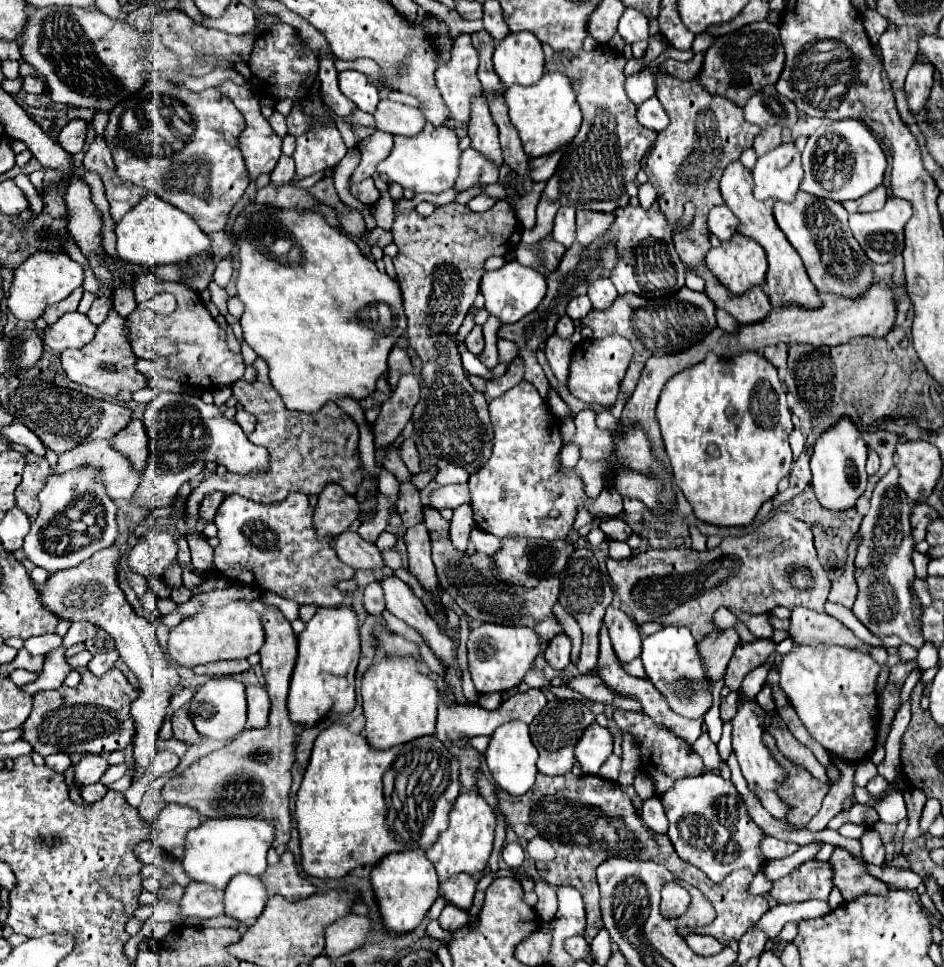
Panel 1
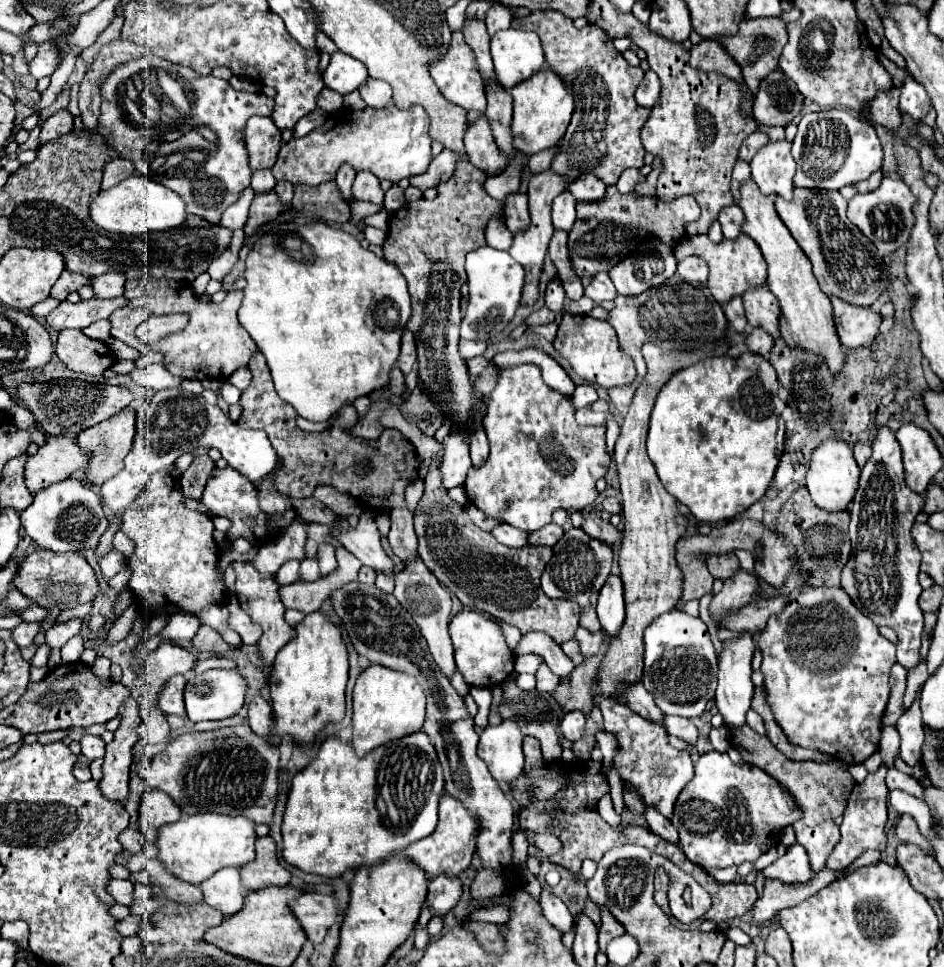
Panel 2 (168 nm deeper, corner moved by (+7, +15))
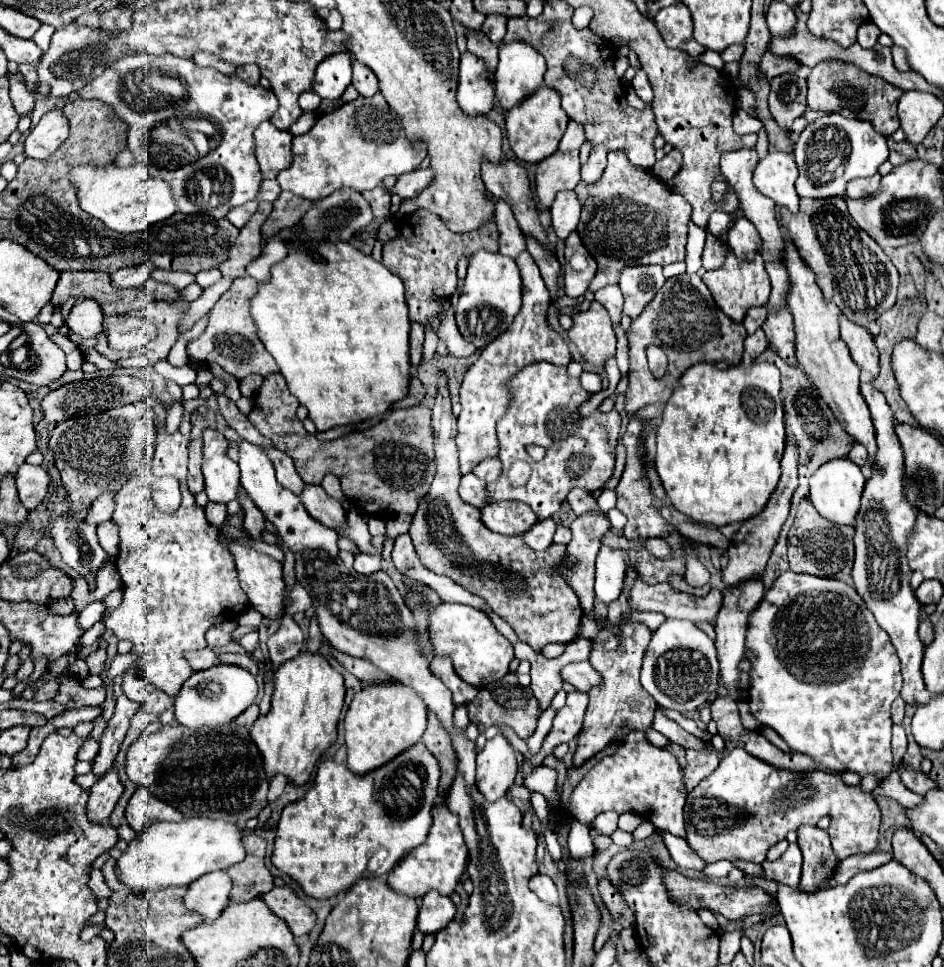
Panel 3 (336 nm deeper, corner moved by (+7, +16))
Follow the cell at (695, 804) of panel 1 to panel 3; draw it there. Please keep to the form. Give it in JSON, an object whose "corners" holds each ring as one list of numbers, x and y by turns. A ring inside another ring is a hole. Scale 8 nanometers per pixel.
{"corners":[[735,748,727,752,719,766,709,774,709,778,701,780,693,792,687,794,685,802,685,830,689,846,707,862,717,860,745,860,761,864,771,846,787,836,789,830,797,830,801,824,817,824,823,816,831,816,831,824,827,828,833,844,833,852,837,860,845,860,853,854,869,854,879,846,879,826,881,826,881,810,871,792,863,792,861,786,847,786,837,776,825,774,821,770,815,772,789,772,773,768,755,756,747,754,743,748]]}

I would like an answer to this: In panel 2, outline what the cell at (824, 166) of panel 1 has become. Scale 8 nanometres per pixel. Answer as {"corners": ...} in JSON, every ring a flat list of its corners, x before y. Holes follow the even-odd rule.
{"corners":[[843,107,809,113,801,119,793,139,793,159,797,163,795,187,807,189,841,189,867,179,883,165,883,149,871,123,855,117]]}

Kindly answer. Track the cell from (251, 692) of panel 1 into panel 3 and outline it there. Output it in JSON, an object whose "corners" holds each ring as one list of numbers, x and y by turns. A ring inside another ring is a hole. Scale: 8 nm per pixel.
{"corners":[[301,652,275,670,271,710,259,716,250,730,251,738,261,750,267,776,285,774,293,784,305,784,309,780,323,750,337,738,343,698,343,676,321,652],[315,704,321,704,321,708,317,710]]}

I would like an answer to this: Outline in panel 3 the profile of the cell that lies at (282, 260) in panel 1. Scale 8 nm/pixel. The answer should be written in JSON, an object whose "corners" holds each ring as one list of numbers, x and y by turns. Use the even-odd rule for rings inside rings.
{"corners":[[321,240,321,242,305,246,305,250,299,250,293,242,289,242,287,248,289,248,287,258,271,268,271,280,261,282,257,286,257,294,251,300,251,318,257,326,259,340,265,344,267,352,275,358,279,372,283,374,283,378,287,382,289,392,299,400,301,406,305,406,309,410,309,418,313,420,313,424,319,430,327,430,327,428,335,428,335,426,343,426,343,424,365,422,377,414,385,412,391,402,405,398,409,376,411,376,409,318,407,318,407,304,405,304,405,296,403,296,403,282,395,274,391,274,381,262,373,260,369,254,363,254,361,250,357,250,355,246,351,246,349,242,343,242,343,240,337,240,337,242]]}

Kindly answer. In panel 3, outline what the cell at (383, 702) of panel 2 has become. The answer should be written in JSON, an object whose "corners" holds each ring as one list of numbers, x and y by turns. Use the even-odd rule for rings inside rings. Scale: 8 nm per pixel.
{"corners":[[399,680,367,684,353,696,353,702,345,716,345,744,347,766,355,774,375,770,395,758,399,752,417,744,427,726,427,708,417,692]]}

